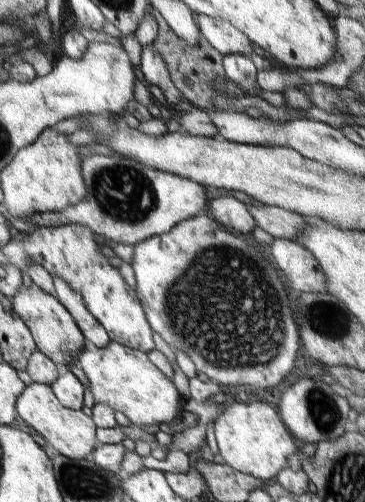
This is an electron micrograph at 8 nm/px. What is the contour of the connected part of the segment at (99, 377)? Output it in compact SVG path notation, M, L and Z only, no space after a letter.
M83 341L83 347L75 355L75 365L87 379L87 387L83 389L91 395L93 403L107 405L113 413L123 413L129 419L133 433L137 431L137 425L151 425L155 431L161 423L171 423L187 403L187 399L177 393L173 381L163 377L143 351L125 347L121 343L107 341L105 347L97 349Z

